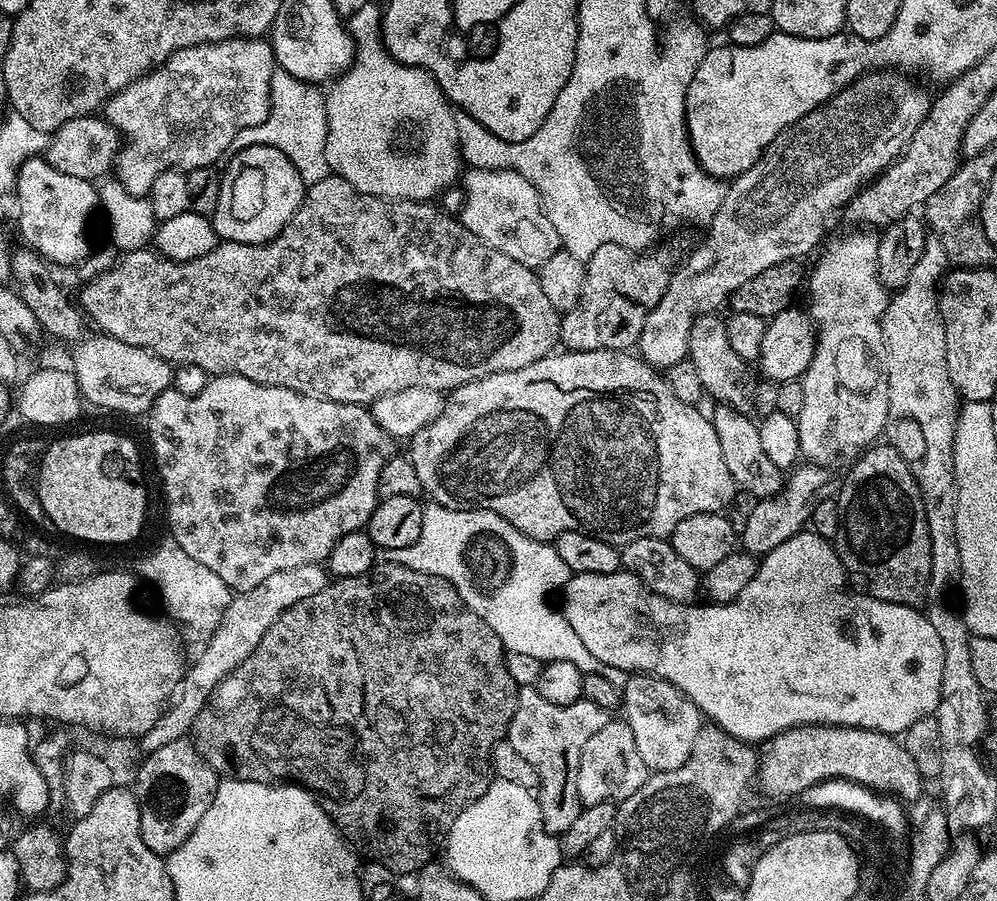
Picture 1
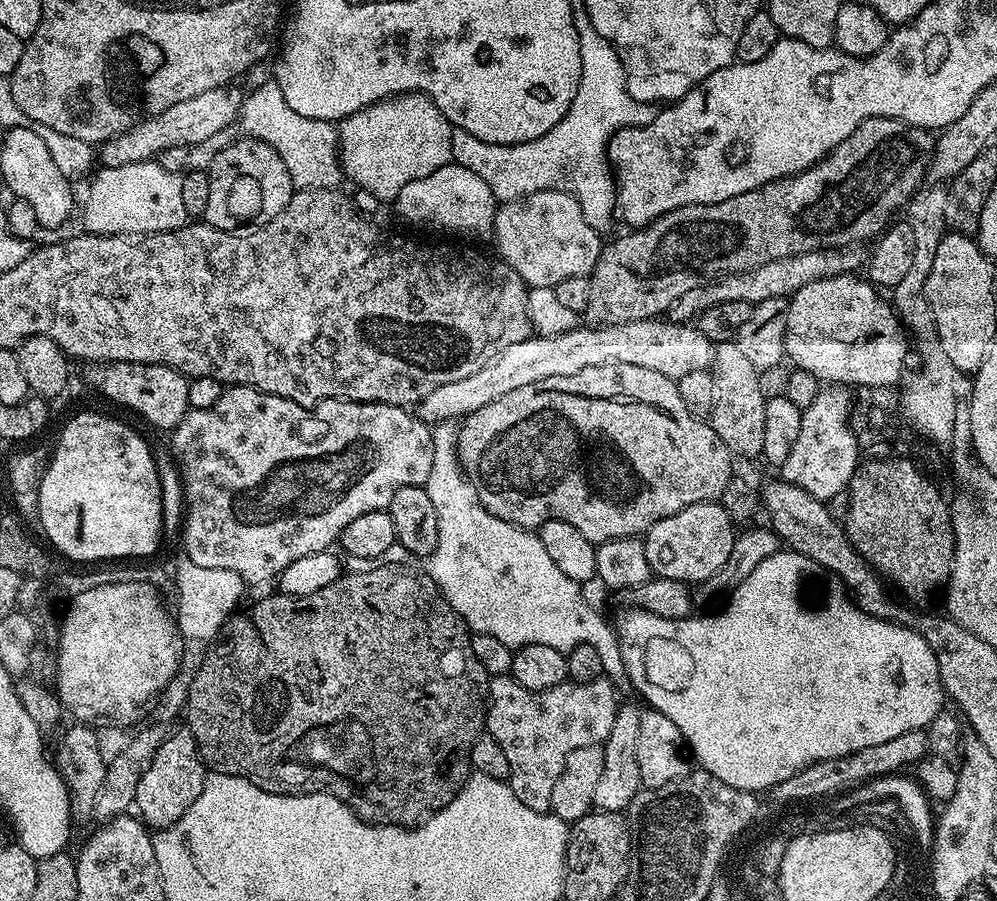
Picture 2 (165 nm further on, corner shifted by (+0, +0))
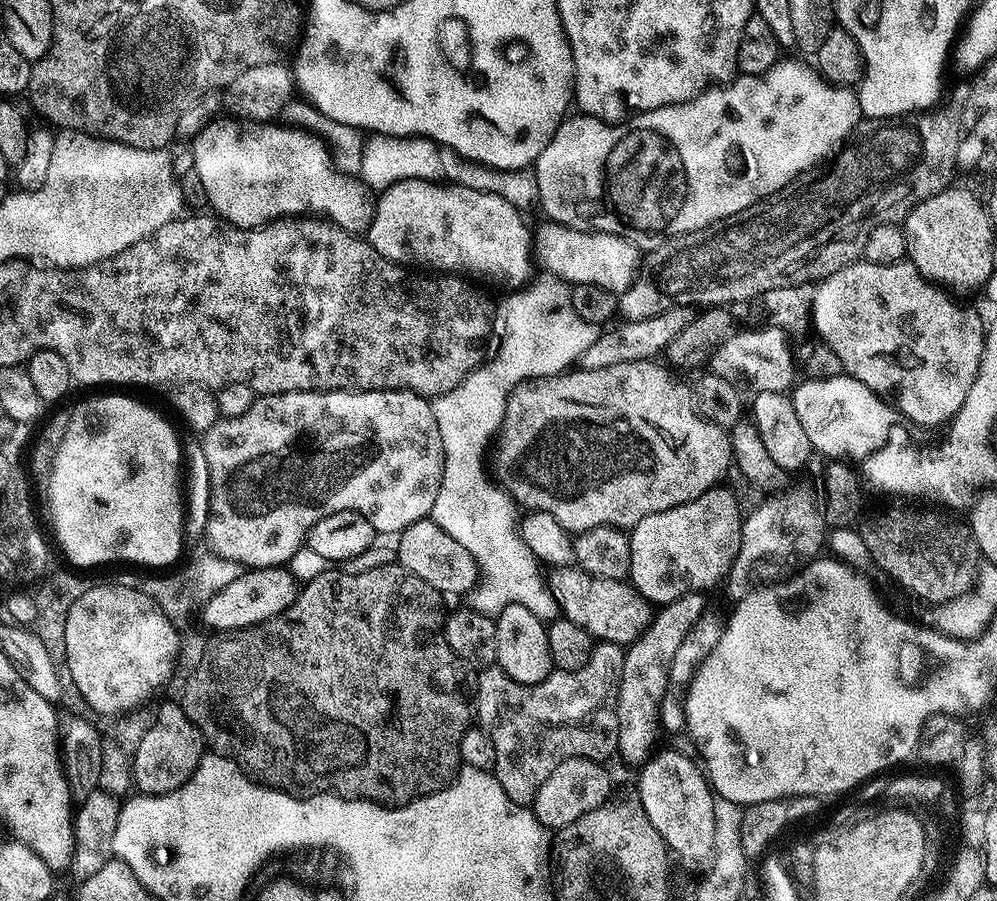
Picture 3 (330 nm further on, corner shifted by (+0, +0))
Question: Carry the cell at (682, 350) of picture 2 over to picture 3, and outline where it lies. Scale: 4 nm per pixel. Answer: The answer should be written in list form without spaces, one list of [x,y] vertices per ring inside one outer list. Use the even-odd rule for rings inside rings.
[[[760,326],[757,332],[737,330],[733,336],[726,338],[722,346],[713,350],[710,357],[711,375],[726,378],[726,382],[737,386],[749,384],[753,393],[783,392],[793,387],[798,376],[798,364],[792,361],[792,352],[788,349],[789,339],[780,329],[771,326]]]

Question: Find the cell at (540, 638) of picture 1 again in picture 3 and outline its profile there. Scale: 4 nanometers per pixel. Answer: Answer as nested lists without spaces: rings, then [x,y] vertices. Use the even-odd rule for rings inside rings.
[[[543,279],[537,284],[532,282],[519,290],[509,291],[512,293],[498,304],[494,312],[494,328],[498,333],[498,340],[500,336],[500,345],[497,346],[496,353],[493,356],[491,353],[479,368],[473,370],[458,386],[454,386],[454,390],[431,401],[434,422],[438,422],[438,434],[442,434],[444,451],[442,486],[432,507],[431,519],[435,520],[438,526],[442,526],[442,530],[446,530],[446,534],[450,534],[454,542],[466,546],[466,550],[470,550],[474,558],[478,579],[470,593],[471,607],[477,612],[495,618],[506,606],[517,604],[526,606],[526,610],[530,610],[530,614],[534,614],[539,620],[551,622],[558,616],[554,594],[548,588],[545,573],[540,573],[542,571],[540,561],[520,536],[516,501],[490,479],[490,472],[486,467],[486,452],[484,456],[484,447],[487,444],[489,447],[499,433],[500,425],[504,423],[506,402],[512,391],[519,384],[525,384],[527,380],[561,375],[565,370],[571,369],[579,361],[580,356],[586,354],[586,350],[590,350],[594,342],[592,332],[597,325],[582,322],[582,318],[578,318],[578,313],[574,310],[571,287],[563,280]]]

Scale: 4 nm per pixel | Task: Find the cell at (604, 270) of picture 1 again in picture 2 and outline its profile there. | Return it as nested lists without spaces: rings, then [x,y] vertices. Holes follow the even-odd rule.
[[[876,116],[872,120],[863,120],[854,130],[854,134],[850,134],[850,138],[846,138],[835,148],[829,152],[827,156],[818,164],[812,165],[802,173],[791,178],[783,180],[775,180],[772,184],[763,184],[762,187],[754,189],[753,192],[746,194],[738,194],[734,198],[726,198],[726,202],[714,202],[713,204],[691,204],[690,206],[682,206],[670,210],[666,214],[662,214],[653,220],[651,224],[646,224],[642,228],[625,231],[625,236],[620,236],[617,240],[612,240],[603,245],[600,250],[600,257],[594,266],[591,275],[592,285],[590,286],[590,302],[586,306],[586,310],[582,314],[583,319],[589,325],[603,326],[605,324],[621,324],[622,322],[634,322],[641,319],[644,304],[648,307],[647,315],[652,318],[659,317],[661,314],[667,313],[668,307],[674,302],[678,302],[678,298],[682,298],[682,294],[686,294],[686,290],[694,290],[694,286],[702,286],[709,284],[711,280],[722,278],[726,274],[738,274],[750,270],[754,266],[762,266],[762,262],[774,262],[776,258],[790,258],[794,254],[806,254],[807,252],[816,252],[820,248],[847,248],[849,246],[863,245],[863,240],[869,242],[875,241],[880,233],[893,223],[896,211],[903,209],[908,201],[921,191],[922,185],[928,176],[928,165],[932,163],[932,151],[936,148],[936,142],[933,133],[926,128],[919,128],[913,124],[907,124],[901,120],[894,118],[886,118],[885,116]]]

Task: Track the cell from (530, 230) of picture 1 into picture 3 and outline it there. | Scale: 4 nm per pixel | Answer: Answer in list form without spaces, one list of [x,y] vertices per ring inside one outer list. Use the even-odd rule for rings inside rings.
[[[553,222],[543,223],[534,228],[534,256],[539,267],[541,264],[548,271],[545,273],[549,277],[563,280],[569,285],[593,284],[594,286],[602,286],[606,290],[617,294],[623,294],[631,284],[633,287],[642,259],[641,249],[637,248],[635,244],[632,244],[626,238],[615,236],[609,232],[584,231]]]

